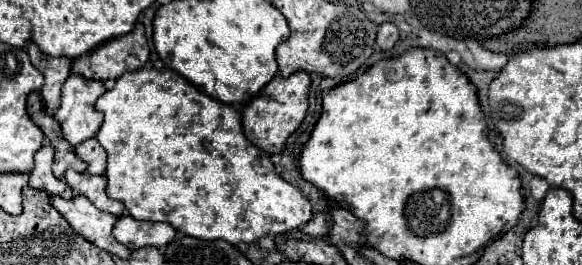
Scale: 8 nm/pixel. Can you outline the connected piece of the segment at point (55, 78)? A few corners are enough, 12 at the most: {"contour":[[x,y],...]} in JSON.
{"contour":[[28,45],[32,65],[44,75],[46,113],[56,113],[70,75],[68,57],[50,57]]}

